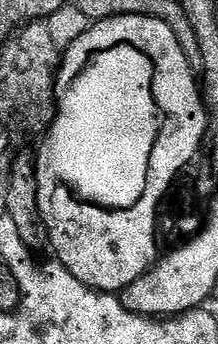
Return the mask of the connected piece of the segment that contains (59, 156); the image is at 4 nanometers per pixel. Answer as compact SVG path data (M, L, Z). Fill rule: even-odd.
M117 42L117 48L107 54L101 54L99 50L83 50L83 46L71 46L75 50L75 78L67 82L67 86L53 87L53 106L55 102L55 123L51 126L51 131L47 134L47 139L43 142L43 147L37 153L37 166L51 166L51 174L55 174L55 182L59 182L59 190L67 190L71 194L71 202L79 202L79 206L91 206L91 210L103 210L103 214L131 214L134 205L144 199L145 184L150 181L151 159L154 158L156 146L159 138L162 138L163 131L167 129L167 112L163 110L163 102L159 102L158 93L155 91L155 58L143 50L143 46L135 46L135 42Z

